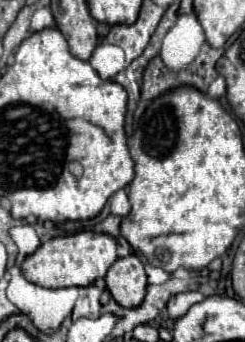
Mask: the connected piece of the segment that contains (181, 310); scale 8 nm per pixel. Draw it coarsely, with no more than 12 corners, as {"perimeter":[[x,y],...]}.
{"perimeter":[[182,292],[168,300],[174,320],[182,318],[190,306],[204,300],[200,292]]}

